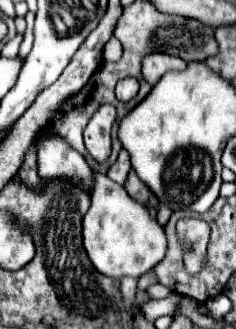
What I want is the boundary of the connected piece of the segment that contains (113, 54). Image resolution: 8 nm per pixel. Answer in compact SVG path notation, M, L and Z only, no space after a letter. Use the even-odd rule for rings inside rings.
M112 36L112 40L108 40L108 44L104 46L104 60L118 60L122 56L122 44Z

